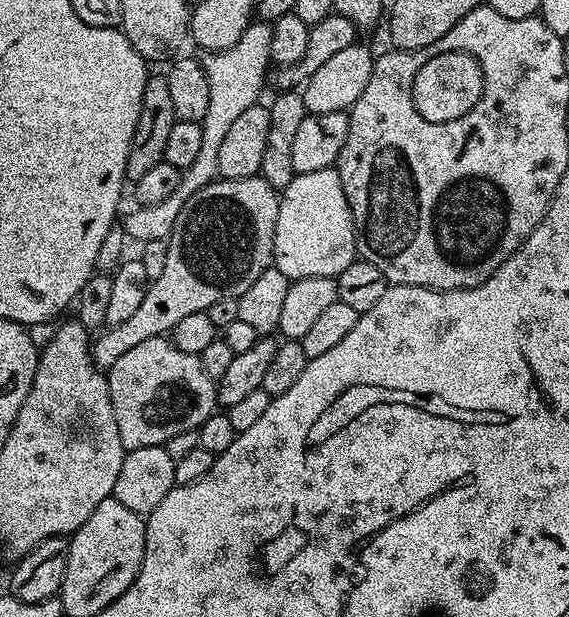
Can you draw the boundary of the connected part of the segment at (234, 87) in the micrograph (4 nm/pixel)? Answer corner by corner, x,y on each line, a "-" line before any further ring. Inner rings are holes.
263,20
252,21
241,34
240,40
226,50
205,52
200,59
205,76
208,78
208,112
202,119
202,139
200,153
196,161
188,165
182,172
180,185
168,197
168,201
160,201
160,205
139,206
135,215
130,215
124,222
124,230
135,244
141,245
148,241
169,240
172,229
176,225
176,217
180,209
184,209
184,201
192,197
192,193
200,193
204,185
214,182
219,178
218,166
220,165
220,144
228,129
243,111
255,106
260,89
264,83
267,69
271,62
271,27
270,23

